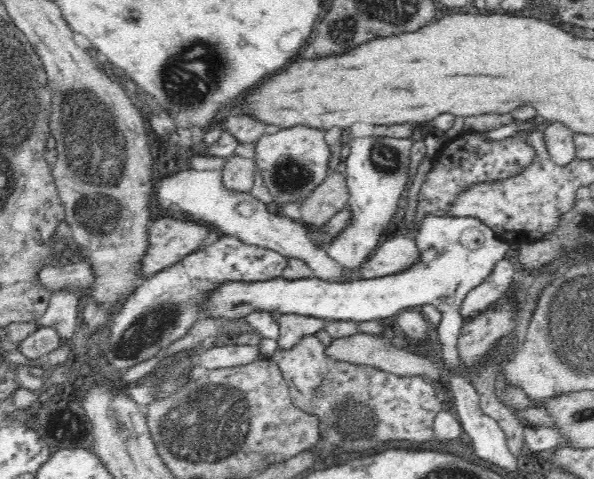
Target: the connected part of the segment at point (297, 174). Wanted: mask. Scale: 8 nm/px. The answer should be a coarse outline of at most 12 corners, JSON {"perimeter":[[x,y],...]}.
{"perimeter":[[325,132],[262,134],[254,161],[273,199],[302,201],[328,174]]}

